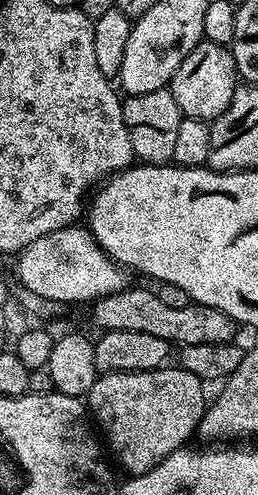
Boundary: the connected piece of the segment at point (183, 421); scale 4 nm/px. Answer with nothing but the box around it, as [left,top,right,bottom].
[87,367,207,474]

